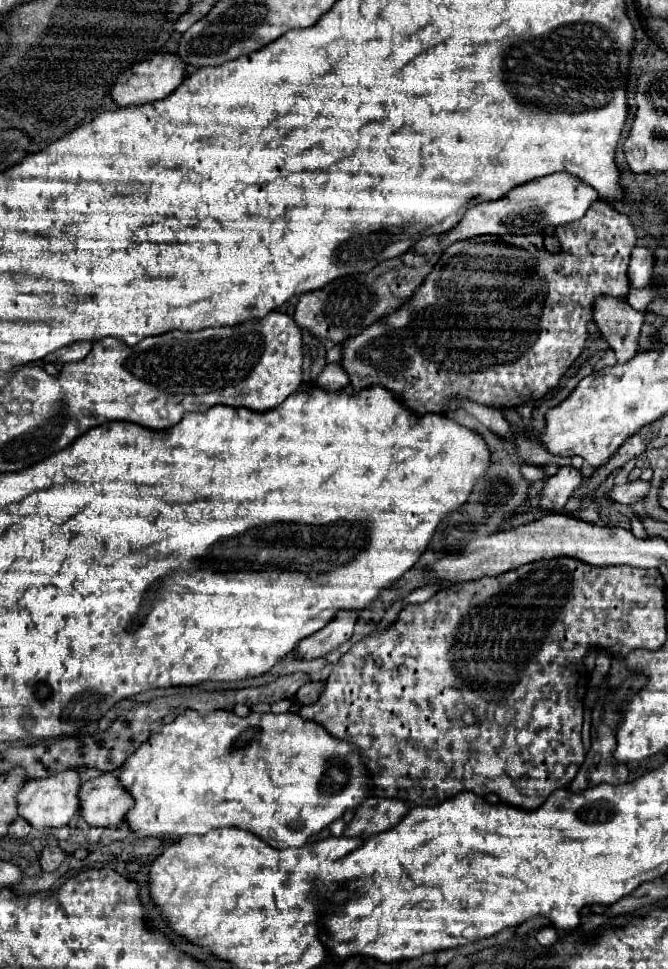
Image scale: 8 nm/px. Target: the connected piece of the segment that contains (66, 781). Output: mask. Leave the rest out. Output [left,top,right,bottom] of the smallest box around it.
[17,770,81,830]

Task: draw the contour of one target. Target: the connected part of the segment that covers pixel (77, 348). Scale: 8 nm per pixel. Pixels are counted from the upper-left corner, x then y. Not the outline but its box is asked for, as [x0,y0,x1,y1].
[45,342,91,364]

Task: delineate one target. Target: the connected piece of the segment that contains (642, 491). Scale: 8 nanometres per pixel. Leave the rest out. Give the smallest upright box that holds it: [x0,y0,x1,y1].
[607,480,649,504]

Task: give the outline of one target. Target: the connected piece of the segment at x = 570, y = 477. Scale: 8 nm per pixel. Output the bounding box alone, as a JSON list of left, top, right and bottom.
[541,466,583,512]

